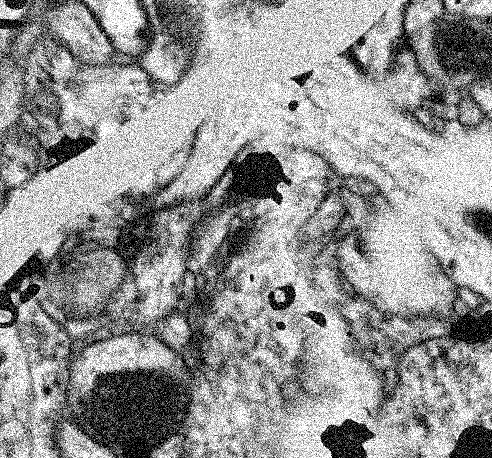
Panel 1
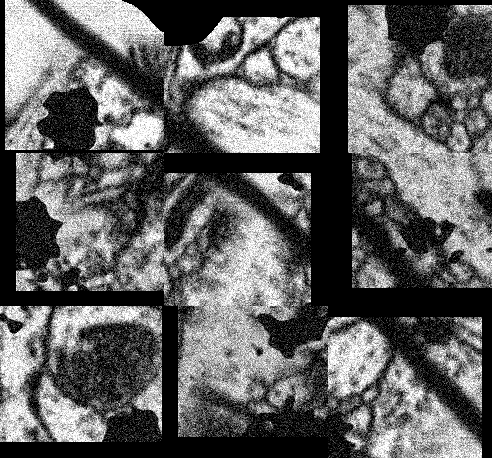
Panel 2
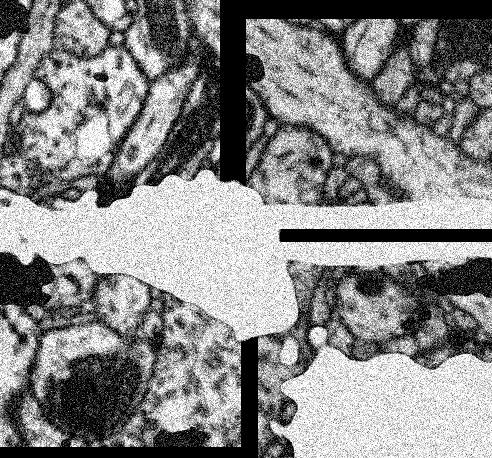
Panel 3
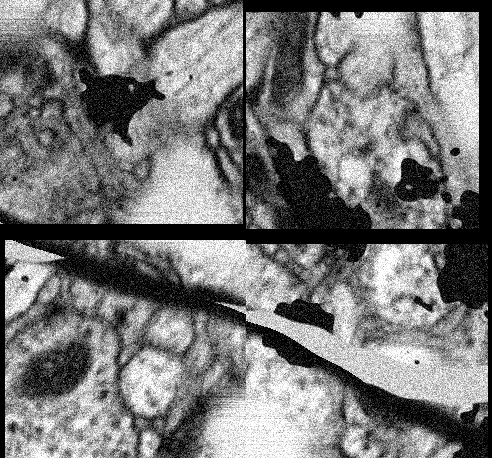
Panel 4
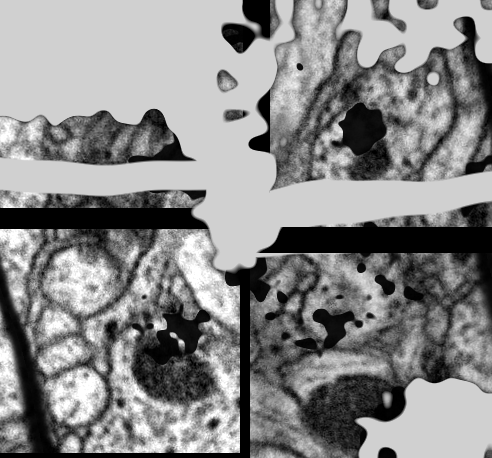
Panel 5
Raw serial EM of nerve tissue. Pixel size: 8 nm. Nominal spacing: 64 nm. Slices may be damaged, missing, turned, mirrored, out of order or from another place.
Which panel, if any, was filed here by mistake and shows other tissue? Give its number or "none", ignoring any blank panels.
none

